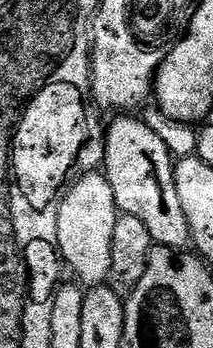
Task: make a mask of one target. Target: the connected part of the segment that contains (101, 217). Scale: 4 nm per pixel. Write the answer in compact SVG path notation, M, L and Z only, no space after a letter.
M104 174L84 175L76 184L74 183L67 188L66 194L58 203L56 246L67 270L69 267L77 275L73 276L85 288L91 289L109 282L112 273L110 245L114 241L114 225L118 212L114 201L114 189L110 189L108 178Z

